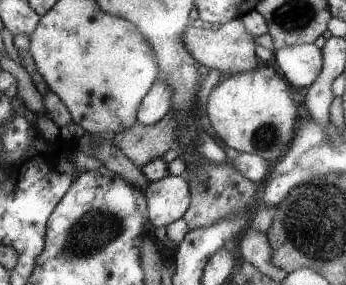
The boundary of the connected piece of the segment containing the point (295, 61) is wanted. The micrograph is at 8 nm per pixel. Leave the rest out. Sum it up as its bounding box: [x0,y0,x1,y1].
[273,43,323,87]

